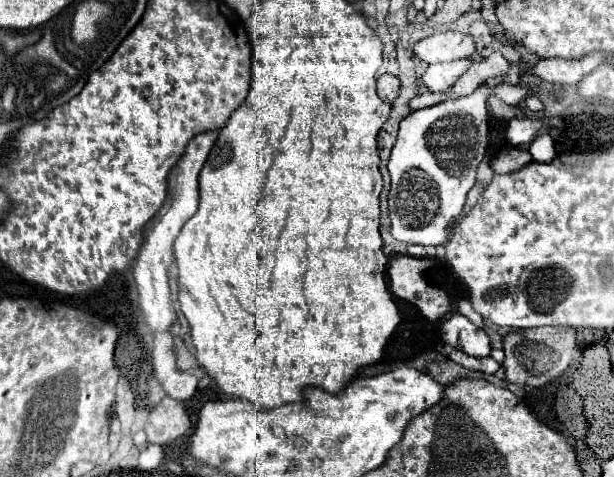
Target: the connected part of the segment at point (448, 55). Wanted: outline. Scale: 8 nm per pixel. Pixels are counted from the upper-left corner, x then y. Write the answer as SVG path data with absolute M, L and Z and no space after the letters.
M447 31L421 39L415 45L415 55L425 63L449 63L469 59L475 53L475 39L471 35Z

